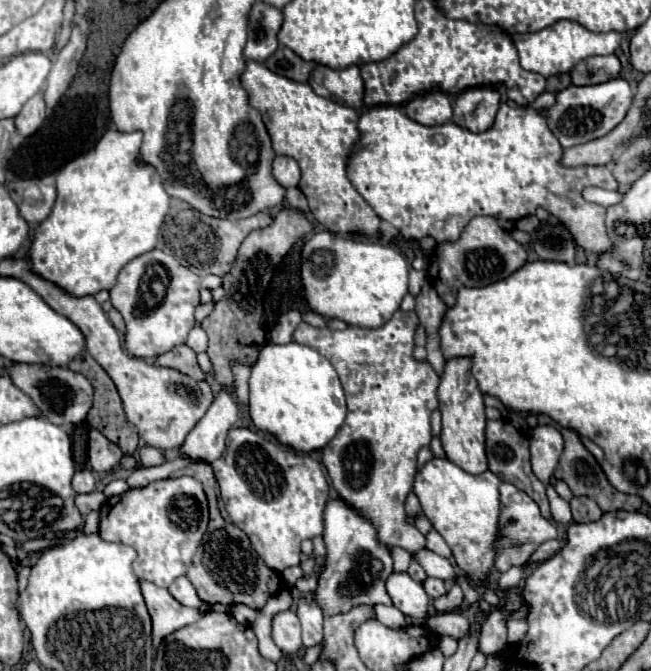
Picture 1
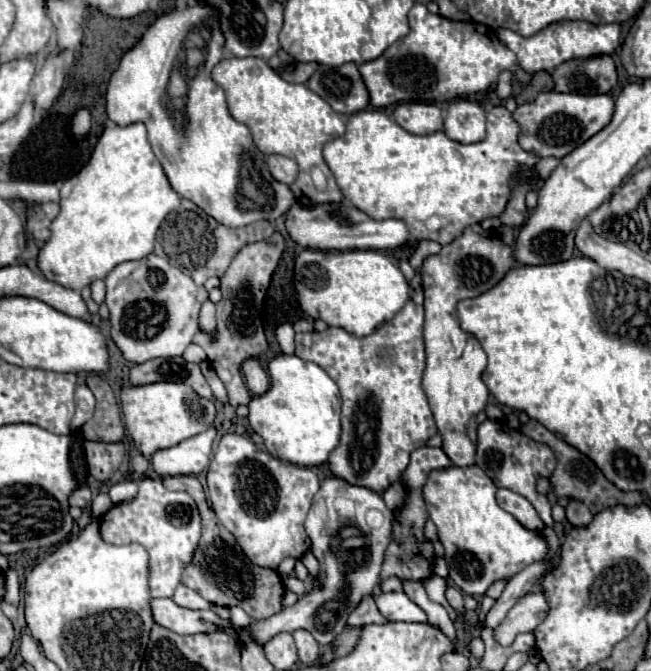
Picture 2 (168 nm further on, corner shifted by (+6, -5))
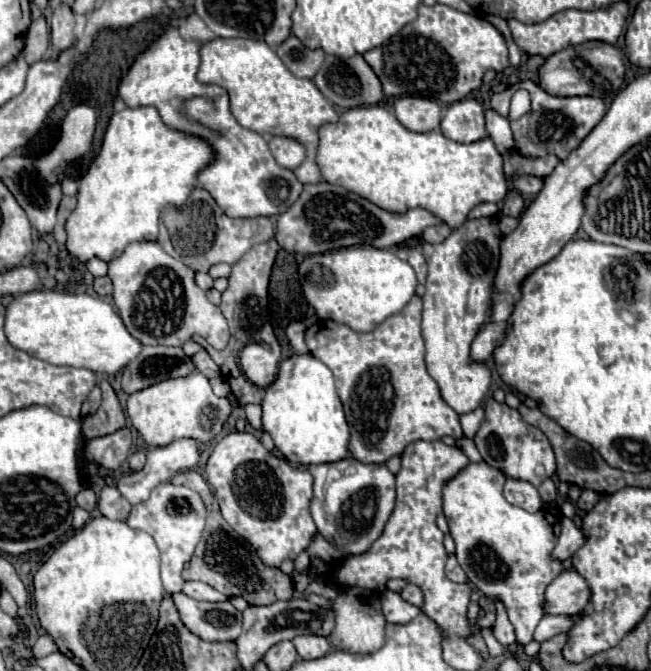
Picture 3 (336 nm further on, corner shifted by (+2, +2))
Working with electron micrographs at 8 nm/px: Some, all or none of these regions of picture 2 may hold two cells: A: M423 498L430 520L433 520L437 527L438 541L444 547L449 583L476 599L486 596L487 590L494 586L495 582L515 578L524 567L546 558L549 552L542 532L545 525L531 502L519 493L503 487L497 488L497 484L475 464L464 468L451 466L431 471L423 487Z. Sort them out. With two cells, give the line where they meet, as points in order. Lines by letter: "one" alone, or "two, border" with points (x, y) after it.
A: two, border (498, 488), (495, 500), (504, 510), (510, 512), (528, 528), (541, 530)

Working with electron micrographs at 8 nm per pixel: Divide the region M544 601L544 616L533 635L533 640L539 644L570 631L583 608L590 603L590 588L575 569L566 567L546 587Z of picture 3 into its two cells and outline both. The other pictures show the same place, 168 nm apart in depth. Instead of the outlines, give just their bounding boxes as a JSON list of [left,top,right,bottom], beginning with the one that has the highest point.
[[544,567,590,615],[533,614,580,644]]

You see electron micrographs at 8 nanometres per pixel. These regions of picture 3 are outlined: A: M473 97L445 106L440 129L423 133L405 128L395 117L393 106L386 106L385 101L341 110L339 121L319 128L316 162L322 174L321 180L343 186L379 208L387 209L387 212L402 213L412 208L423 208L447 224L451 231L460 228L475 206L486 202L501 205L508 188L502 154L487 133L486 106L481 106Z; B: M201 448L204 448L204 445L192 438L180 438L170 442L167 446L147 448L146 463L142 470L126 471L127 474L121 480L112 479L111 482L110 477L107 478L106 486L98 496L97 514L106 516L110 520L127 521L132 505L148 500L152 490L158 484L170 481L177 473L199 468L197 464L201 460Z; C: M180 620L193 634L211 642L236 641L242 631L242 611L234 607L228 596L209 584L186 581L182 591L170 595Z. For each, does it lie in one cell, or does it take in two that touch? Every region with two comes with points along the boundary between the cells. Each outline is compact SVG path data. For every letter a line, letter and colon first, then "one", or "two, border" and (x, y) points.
A: two, border (439, 129), (446, 137), (464, 143), (487, 136)
B: two, border (115, 480), (115, 487), (132, 504)
C: two, border (182, 592), (194, 599), (206, 601), (227, 600)

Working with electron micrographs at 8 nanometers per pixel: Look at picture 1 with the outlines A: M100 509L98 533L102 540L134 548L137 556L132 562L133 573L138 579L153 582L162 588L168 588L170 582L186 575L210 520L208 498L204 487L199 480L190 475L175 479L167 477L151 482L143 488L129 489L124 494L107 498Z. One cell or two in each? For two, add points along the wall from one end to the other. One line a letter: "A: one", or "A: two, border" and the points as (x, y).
A: one

